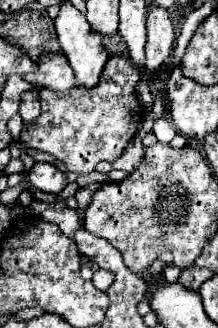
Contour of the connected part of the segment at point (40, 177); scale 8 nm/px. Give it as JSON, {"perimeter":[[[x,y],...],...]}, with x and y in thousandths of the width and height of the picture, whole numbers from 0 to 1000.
{"perimeter":[[[188,494],[151,500],[151,512],[115,530],[115,549],[161,573],[234,591],[271,591],[307,561],[298,530],[280,518],[261,518],[243,500],[188,500]]]}

